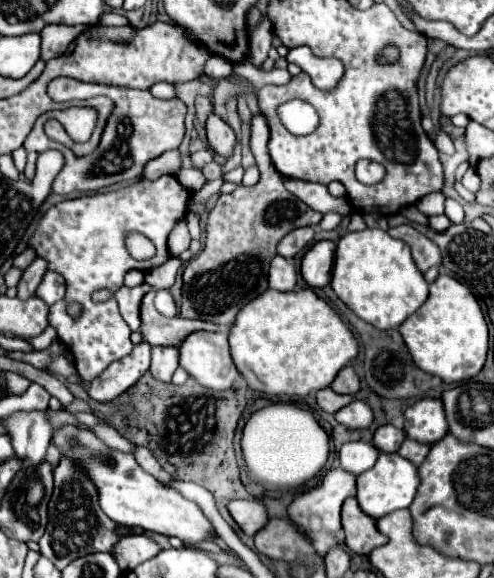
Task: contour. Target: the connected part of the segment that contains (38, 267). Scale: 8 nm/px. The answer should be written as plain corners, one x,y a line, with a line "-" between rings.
40,257
34,259
34,263
24,271
24,275
22,275
20,283
18,283
18,293
16,293
16,297
22,299
22,301
34,297
34,291
36,291
36,287
40,285
44,273
46,273
46,261
42,261

